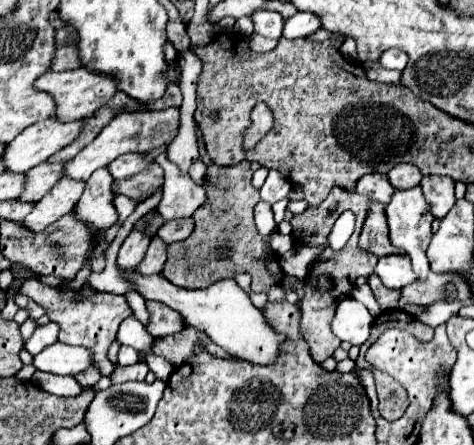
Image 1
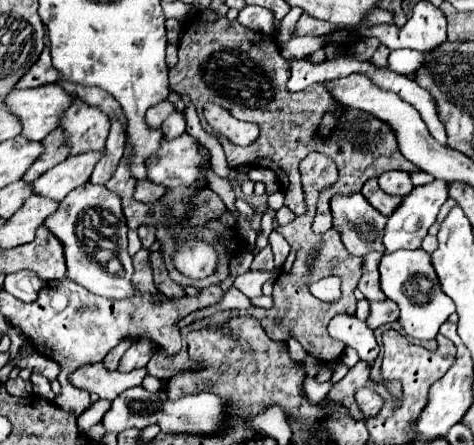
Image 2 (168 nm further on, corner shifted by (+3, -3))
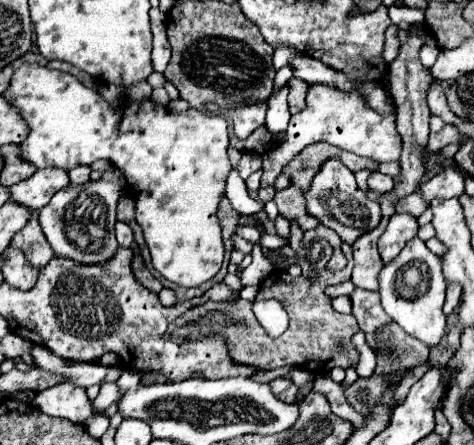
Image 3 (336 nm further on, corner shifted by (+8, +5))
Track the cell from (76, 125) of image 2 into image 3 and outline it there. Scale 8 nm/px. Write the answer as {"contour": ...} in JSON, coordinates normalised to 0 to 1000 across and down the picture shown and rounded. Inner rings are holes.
{"contour":[[[46,144],[25,166],[17,198],[4,216],[42,252],[59,283],[59,306],[42,324],[42,355],[76,378],[131,378],[152,382],[160,373],[190,373],[203,360],[228,360],[266,400],[270,431],[283,440],[287,499],[304,521],[308,553],[316,562],[321,598],[350,629],[405,647],[456,620],[473,580],[468,517],[456,485],[460,458],[477,431],[477,400],[489,382],[481,360],[481,274],[468,261],[397,243],[388,252],[359,252],[350,238],[321,225],[283,229],[257,225],[236,243],[203,202],[181,198],[143,162],[105,157],[101,148]]]}

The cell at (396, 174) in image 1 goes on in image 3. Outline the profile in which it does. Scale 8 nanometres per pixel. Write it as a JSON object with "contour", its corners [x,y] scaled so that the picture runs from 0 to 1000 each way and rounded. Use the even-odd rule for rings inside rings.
{"contour":[[[785,387],[781,400],[776,400],[776,422],[785,431],[797,431],[797,436],[810,436],[810,431],[823,431],[831,418],[831,404],[814,391],[802,391],[802,387]]]}

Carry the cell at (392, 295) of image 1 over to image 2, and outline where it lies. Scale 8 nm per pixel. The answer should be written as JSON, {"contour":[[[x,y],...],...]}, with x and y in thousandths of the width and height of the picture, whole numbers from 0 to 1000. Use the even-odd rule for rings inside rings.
{"contour":[[[783,566],[766,580],[766,620],[757,629],[757,652],[766,656],[766,665],[778,674],[778,679],[808,679],[816,674],[816,665],[804,656],[800,647],[800,584],[804,584],[808,571],[800,566]]]}

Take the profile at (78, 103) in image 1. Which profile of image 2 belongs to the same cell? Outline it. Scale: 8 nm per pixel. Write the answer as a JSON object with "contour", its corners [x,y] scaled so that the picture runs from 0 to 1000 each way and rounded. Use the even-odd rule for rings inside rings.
{"contour":[[[95,189],[86,198],[23,202],[15,216],[15,238],[49,274],[49,306],[61,315],[91,315],[129,279],[129,252],[167,225],[146,211],[129,189]]]}

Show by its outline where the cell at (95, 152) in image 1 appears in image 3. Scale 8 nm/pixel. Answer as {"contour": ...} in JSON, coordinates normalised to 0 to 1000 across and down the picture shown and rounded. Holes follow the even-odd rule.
{"contour":[[[127,378],[76,382],[68,400],[21,418],[21,454],[55,463],[63,472],[84,472],[105,454],[105,445],[148,413],[143,387]]]}

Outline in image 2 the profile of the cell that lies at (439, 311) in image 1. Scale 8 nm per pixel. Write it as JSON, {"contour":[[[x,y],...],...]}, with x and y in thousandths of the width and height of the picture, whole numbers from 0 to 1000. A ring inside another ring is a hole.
{"contour":[[[838,562],[808,571],[804,593],[804,652],[812,665],[842,683],[842,724],[859,755],[880,764],[909,764],[922,755],[926,733],[960,701],[956,674],[930,656],[922,616],[909,598],[909,575],[897,562]],[[901,638],[901,643],[897,643]]]}

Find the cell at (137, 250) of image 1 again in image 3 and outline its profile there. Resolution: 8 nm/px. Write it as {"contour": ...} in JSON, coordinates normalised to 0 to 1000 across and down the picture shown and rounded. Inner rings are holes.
{"contour":[[[245,499],[245,539],[249,539],[253,553],[274,557],[274,548],[278,548],[283,535],[278,535],[278,517],[274,517],[270,503],[262,503],[262,499]]]}

